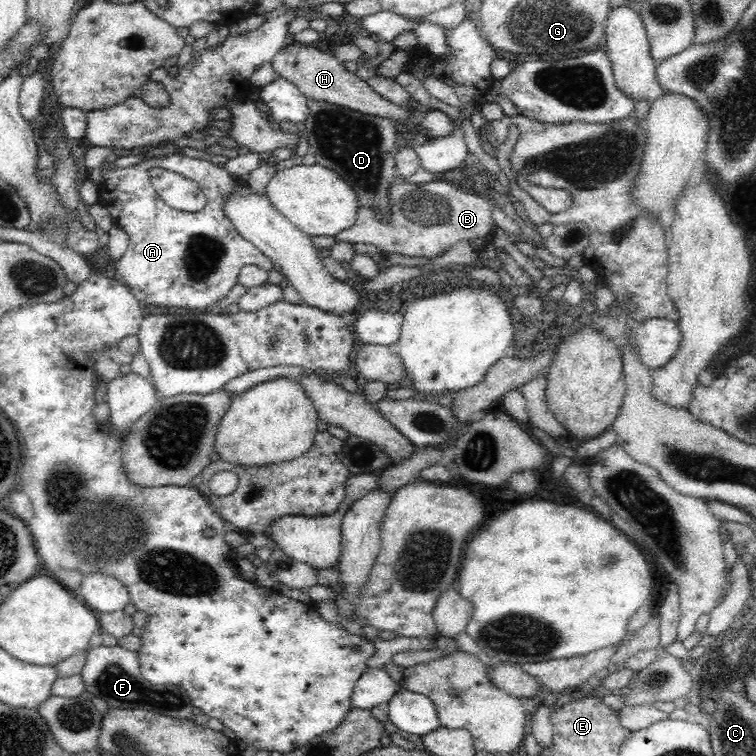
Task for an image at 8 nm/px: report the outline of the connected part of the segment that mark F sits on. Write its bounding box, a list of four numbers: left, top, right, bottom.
[79,646,194,720]

